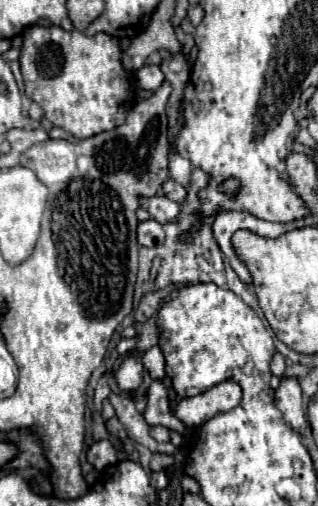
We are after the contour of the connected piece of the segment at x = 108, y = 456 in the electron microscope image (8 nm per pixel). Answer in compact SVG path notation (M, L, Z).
M102 439L102 441L96 441L90 449L88 449L88 461L100 471L108 465L114 465L114 459L118 459L118 449L108 441L108 439Z

